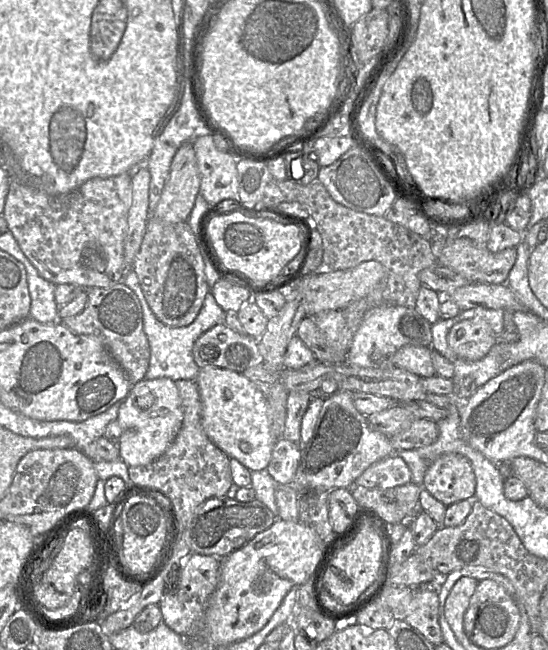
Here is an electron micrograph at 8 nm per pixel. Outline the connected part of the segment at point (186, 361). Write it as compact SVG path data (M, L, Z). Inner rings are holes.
M133 269L126 272L123 283L135 293L143 312L144 332L150 346L149 366L144 379L153 380L158 378L169 378L173 381L195 381L200 368L193 358L193 345L204 332L219 323L224 323L225 311L218 305L212 293L209 292L206 295L199 314L190 325L186 327L169 327L160 322L152 312L144 297L137 274Z

